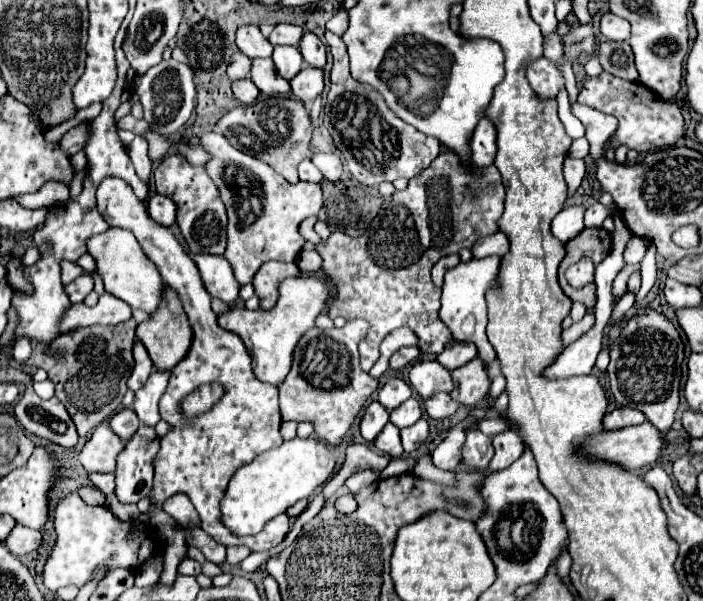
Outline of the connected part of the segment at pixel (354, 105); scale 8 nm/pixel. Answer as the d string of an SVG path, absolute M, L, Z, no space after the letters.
M325 32L325 38L331 46L335 64L331 70L331 90L327 94L323 124L329 130L339 152L345 156L349 172L365 186L377 186L381 182L393 182L397 178L409 180L417 176L437 158L437 154L441 152L441 142L405 124L401 118L389 112L383 96L375 88L369 88L367 84L351 78L345 42L333 32Z

